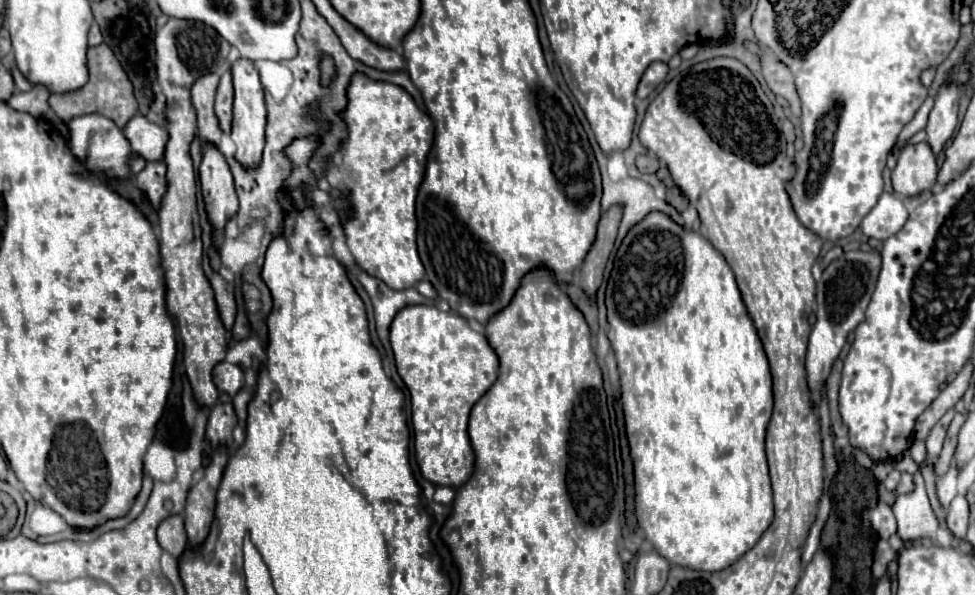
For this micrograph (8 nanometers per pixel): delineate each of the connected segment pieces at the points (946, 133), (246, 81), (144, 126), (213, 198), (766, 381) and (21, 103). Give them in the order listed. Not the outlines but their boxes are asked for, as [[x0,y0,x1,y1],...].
[[926,85,958,155],[230,59,266,165],[124,115,168,161],[200,143,238,245],[606,213,774,571],[8,87,50,109]]

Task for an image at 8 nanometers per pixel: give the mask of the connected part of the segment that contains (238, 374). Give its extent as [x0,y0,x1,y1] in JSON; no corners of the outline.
[214,361,244,397]

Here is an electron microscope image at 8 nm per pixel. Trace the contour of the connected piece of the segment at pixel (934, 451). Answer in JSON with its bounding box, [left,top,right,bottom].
[922,409,954,465]

